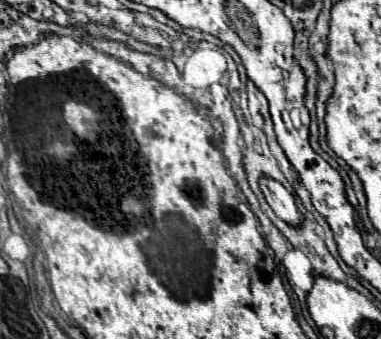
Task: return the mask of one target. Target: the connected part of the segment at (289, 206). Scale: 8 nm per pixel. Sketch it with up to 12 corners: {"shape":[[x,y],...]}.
{"shape":[[260,179],[268,205],[292,227],[304,217],[278,181]]}

